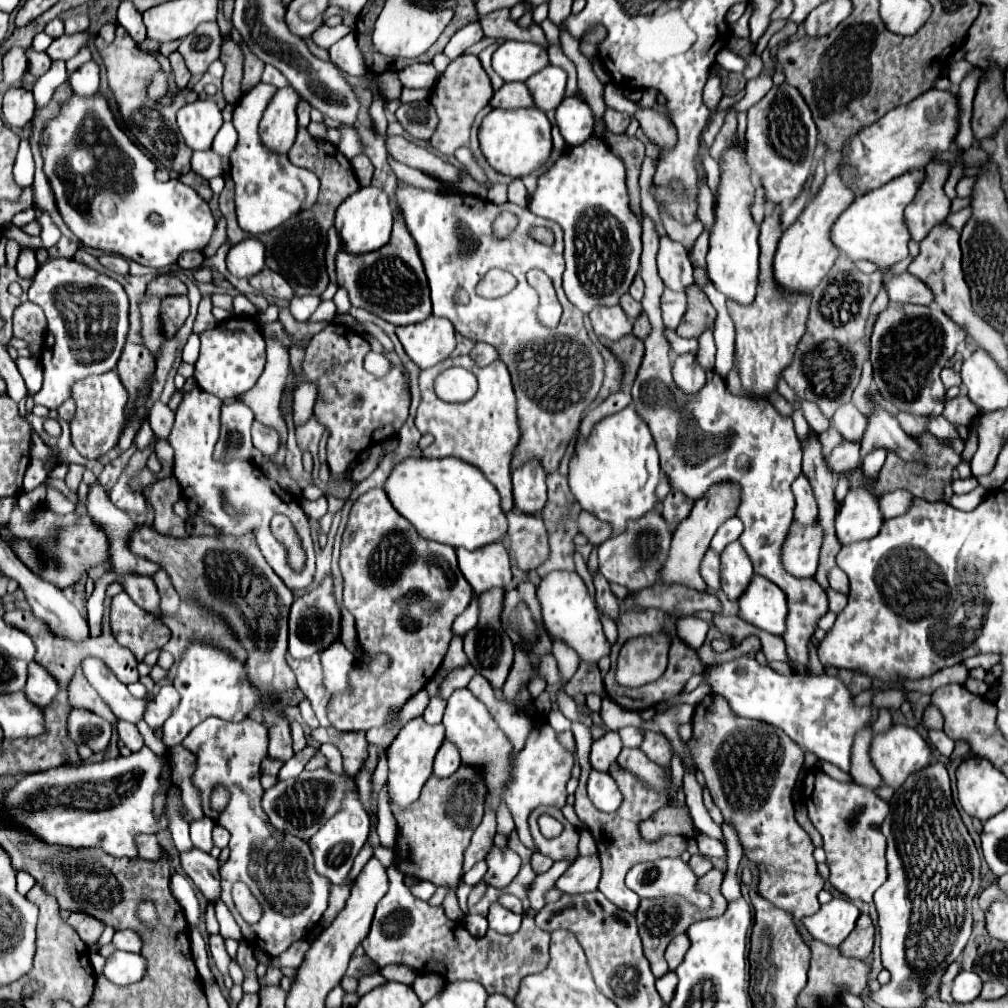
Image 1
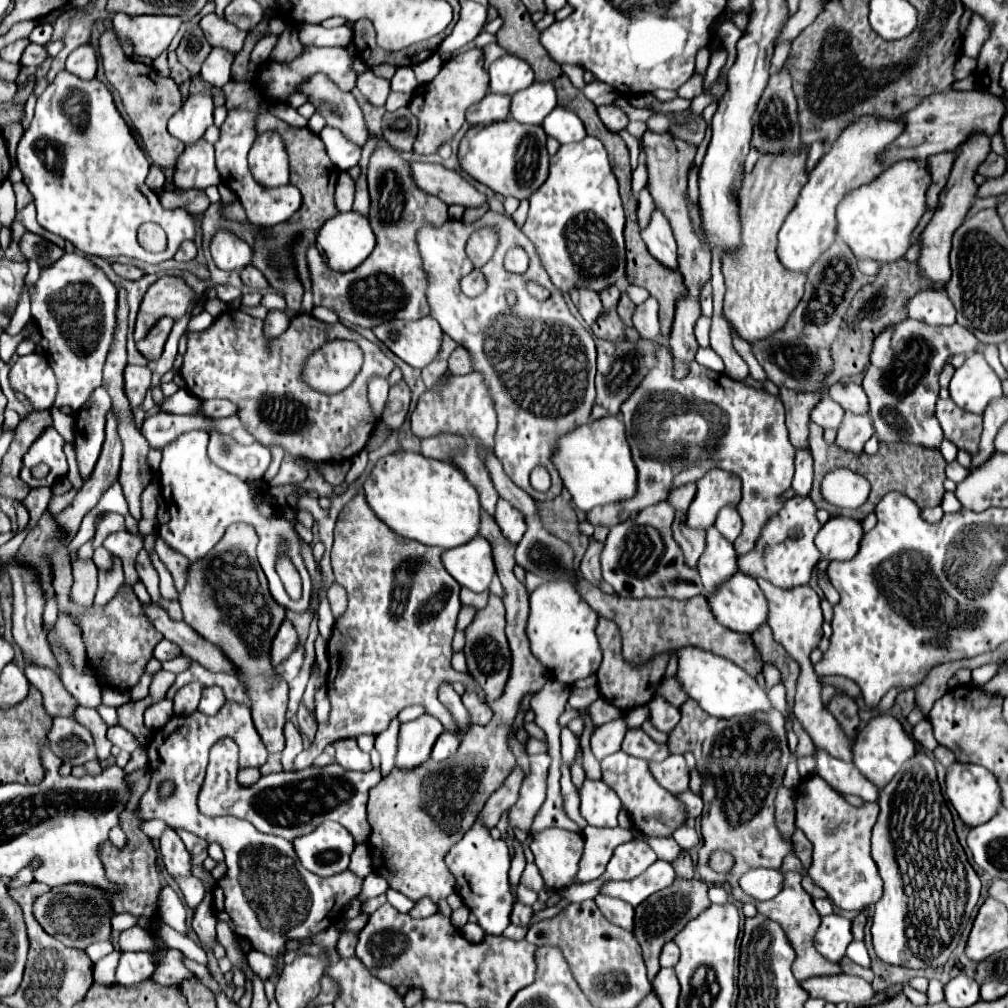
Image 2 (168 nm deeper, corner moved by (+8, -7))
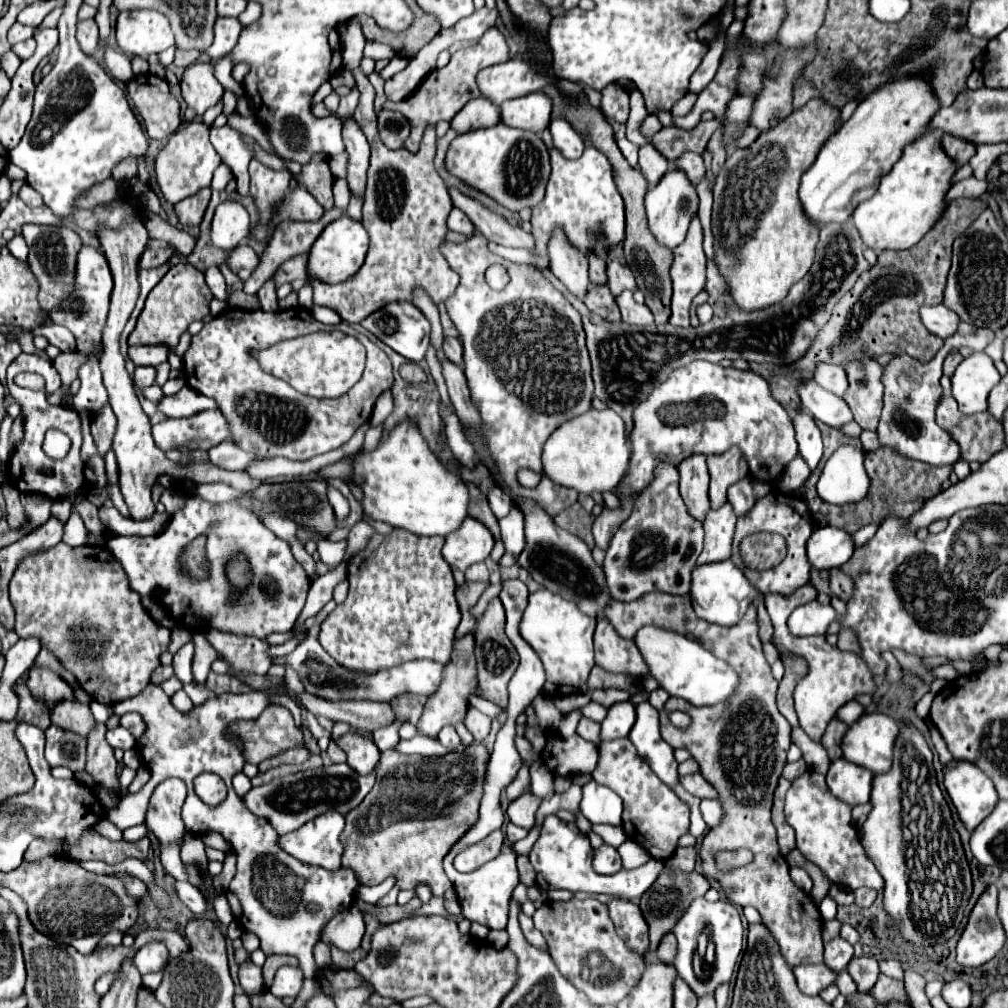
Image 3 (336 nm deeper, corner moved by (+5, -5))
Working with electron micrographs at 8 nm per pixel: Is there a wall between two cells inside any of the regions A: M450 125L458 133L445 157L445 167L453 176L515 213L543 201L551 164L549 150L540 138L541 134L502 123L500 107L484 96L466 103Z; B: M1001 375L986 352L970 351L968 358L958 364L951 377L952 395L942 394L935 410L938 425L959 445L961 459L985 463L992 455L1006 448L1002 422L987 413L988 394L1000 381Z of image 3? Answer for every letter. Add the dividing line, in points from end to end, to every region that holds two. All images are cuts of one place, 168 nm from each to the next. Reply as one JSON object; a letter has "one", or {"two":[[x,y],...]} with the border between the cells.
{"A":{"two":[[501,122],[479,128],[458,134]]},"B":{"two":[[951,395],[959,410],[965,414],[974,414],[980,411],[986,412]]}}

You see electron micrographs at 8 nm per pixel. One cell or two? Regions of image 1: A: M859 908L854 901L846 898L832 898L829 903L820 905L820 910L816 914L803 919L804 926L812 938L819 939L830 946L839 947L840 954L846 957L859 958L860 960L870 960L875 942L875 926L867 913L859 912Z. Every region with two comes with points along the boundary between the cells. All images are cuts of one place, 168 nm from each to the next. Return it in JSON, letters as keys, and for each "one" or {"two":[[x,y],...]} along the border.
{"A":{"two":[[860,914],[854,928],[838,946]]}}

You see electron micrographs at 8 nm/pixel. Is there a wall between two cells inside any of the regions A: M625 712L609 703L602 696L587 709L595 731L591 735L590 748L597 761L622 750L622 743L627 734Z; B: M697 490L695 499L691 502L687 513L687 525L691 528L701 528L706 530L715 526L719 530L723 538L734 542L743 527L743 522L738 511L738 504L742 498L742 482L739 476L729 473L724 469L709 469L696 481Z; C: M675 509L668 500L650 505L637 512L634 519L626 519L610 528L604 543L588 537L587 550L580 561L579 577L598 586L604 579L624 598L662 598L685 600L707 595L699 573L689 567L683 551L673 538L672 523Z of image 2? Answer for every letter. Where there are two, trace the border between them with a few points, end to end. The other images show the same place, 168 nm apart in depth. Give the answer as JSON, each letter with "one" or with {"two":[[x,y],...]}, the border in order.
{"A":{"two":[[622,713],[608,720],[595,726]]},"B":{"two":[[737,505],[726,504],[717,513],[714,525]]},"C":{"two":[[604,543],[599,555],[599,568],[602,578]]}}

